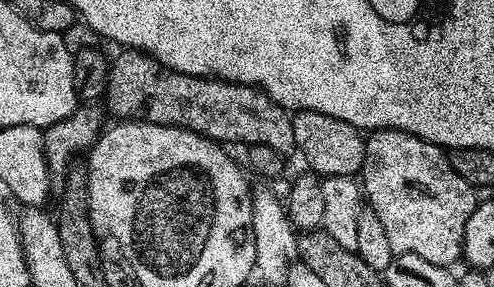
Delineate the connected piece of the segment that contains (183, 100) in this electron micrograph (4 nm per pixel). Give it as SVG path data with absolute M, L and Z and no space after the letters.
M123 48L119 53L122 54L118 58L115 56L110 62L104 98L104 105L118 116L115 118L122 121L145 121L147 125L176 125L180 129L191 129L193 133L219 143L223 137L234 137L234 133L238 133L238 137L250 137L246 145L272 147L272 151L283 155L295 152L296 147L290 144L291 114L261 89L253 85L236 85L232 81L181 73L137 49Z

